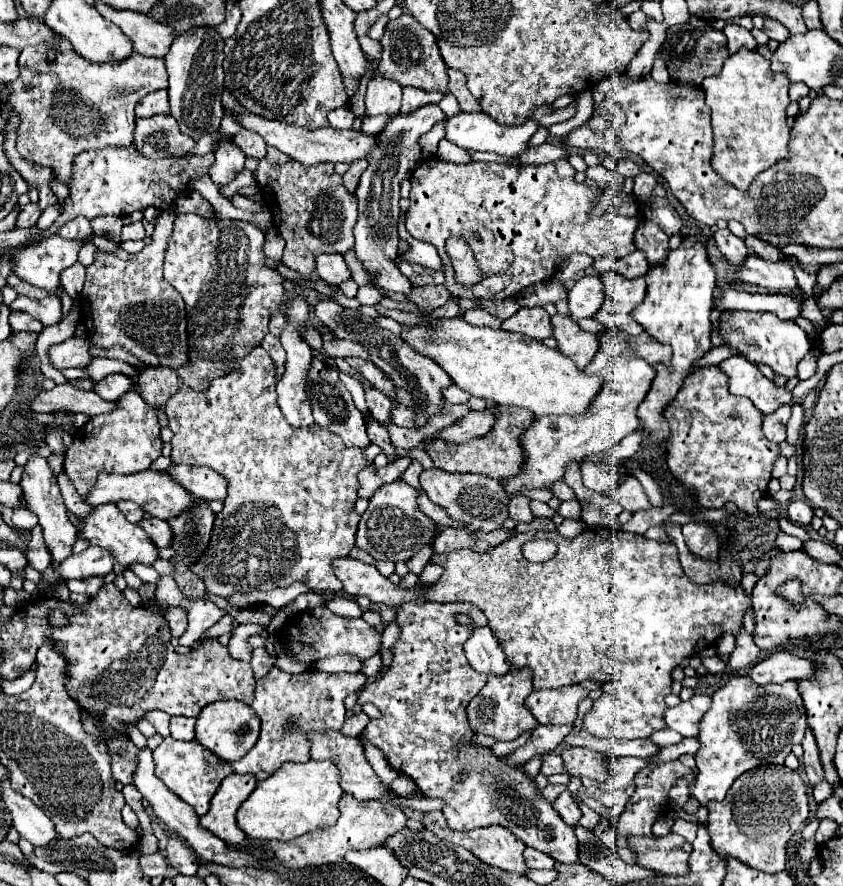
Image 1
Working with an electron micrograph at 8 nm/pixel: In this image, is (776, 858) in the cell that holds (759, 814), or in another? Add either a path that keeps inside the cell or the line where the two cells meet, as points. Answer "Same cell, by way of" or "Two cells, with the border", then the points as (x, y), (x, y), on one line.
Same cell, by way of (763, 839)

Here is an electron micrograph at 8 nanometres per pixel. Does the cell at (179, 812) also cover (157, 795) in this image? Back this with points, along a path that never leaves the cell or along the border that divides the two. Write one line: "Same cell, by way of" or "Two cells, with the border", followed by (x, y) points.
Same cell, by way of (170, 800)

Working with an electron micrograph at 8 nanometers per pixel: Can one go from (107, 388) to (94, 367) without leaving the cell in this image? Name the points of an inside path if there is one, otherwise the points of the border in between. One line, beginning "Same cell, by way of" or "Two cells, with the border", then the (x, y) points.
Two cells, with the border (96, 382), (101, 381), (104, 377), (107, 377), (108, 375), (114, 373), (121, 373), (126, 377), (130, 377), (130, 379), (135, 382)

